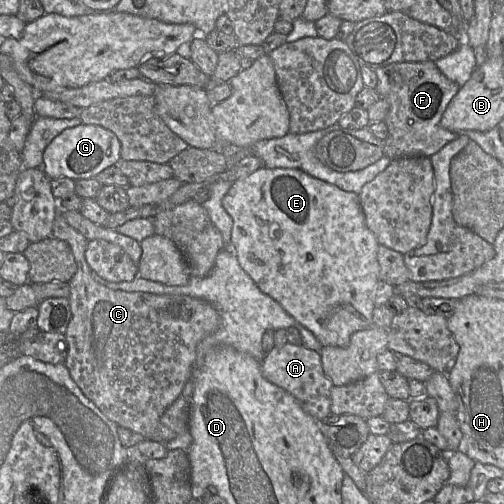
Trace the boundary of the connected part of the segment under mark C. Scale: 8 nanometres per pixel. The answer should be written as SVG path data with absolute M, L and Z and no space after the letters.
M60 211L54 220L52 237L69 245L77 265L77 271L69 281L68 300L72 317L64 334L68 343L64 364L83 394L109 420L141 434L145 440L152 440L165 410L180 397L185 385L191 382L197 345L217 331L220 316L214 306L205 300L189 296L117 291L97 283L85 258L88 240L66 222Z

